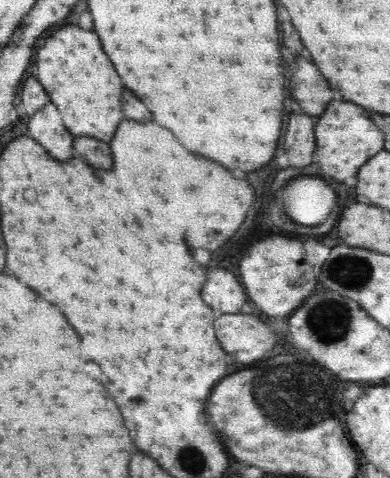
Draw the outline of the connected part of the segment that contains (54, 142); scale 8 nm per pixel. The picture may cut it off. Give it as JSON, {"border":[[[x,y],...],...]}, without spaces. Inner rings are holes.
{"border":[[[47,103],[32,113],[27,125],[29,136],[43,145],[53,157],[59,161],[71,157],[73,139],[65,127],[61,112],[53,103]]]}

